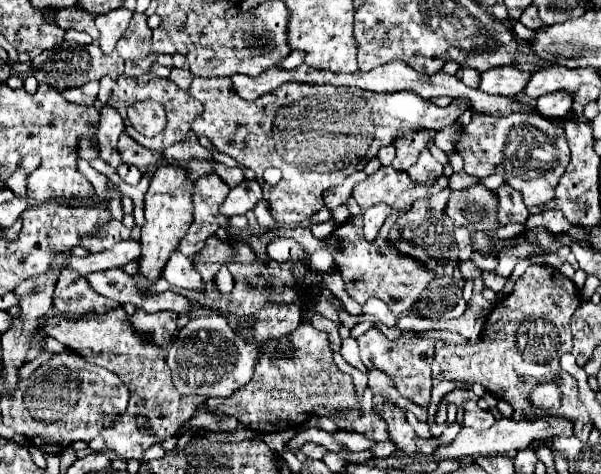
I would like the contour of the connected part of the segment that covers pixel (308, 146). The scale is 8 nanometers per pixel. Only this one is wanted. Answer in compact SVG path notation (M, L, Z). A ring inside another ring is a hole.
M193 78L189 92L205 104L203 116L195 120L195 134L207 136L219 152L229 154L237 162L249 166L263 189L263 199L271 202L271 212L275 220L283 226L299 226L309 220L315 212L321 210L321 194L327 188L341 184L349 174L355 170L363 170L369 158L375 158L377 152L391 144L395 138L415 130L429 130L437 132L445 126L455 124L455 120L471 108L469 100L465 104L449 104L445 108L423 100L415 92L367 92L351 86L309 86L309 84L283 84L279 90L257 98L253 102L241 100L229 88L227 78ZM269 167L278 167L281 170L281 180L277 186L269 186L263 179L263 173Z

